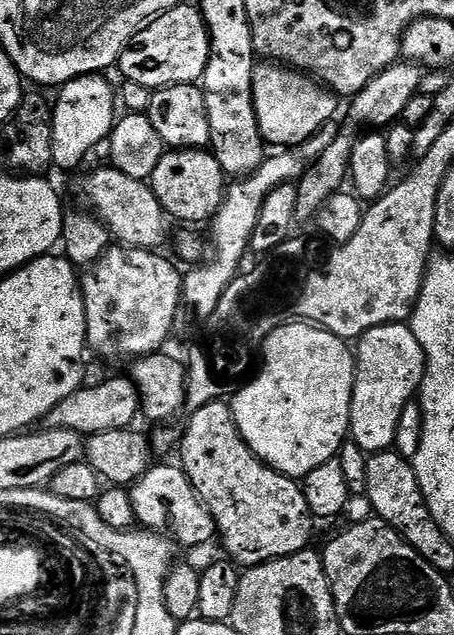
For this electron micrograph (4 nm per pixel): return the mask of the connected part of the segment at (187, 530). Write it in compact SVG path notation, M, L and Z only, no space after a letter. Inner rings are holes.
M150 464L145 474L132 484L129 494L131 503L135 507L137 520L149 531L169 529L168 536L178 546L179 544L205 545L212 537L214 540L217 524L213 522L211 511L203 504L195 487L187 479L184 469L176 464L173 465Z

